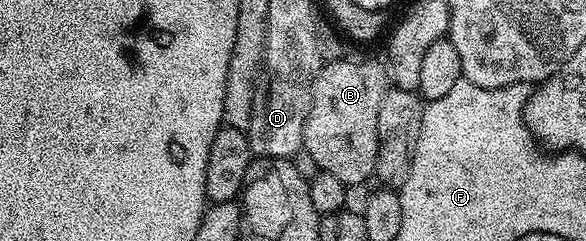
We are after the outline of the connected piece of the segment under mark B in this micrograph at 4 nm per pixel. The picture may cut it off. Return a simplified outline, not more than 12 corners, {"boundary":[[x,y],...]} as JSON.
{"boundary":[[336,60],[314,82],[303,151],[349,186],[372,180],[376,60]]}

